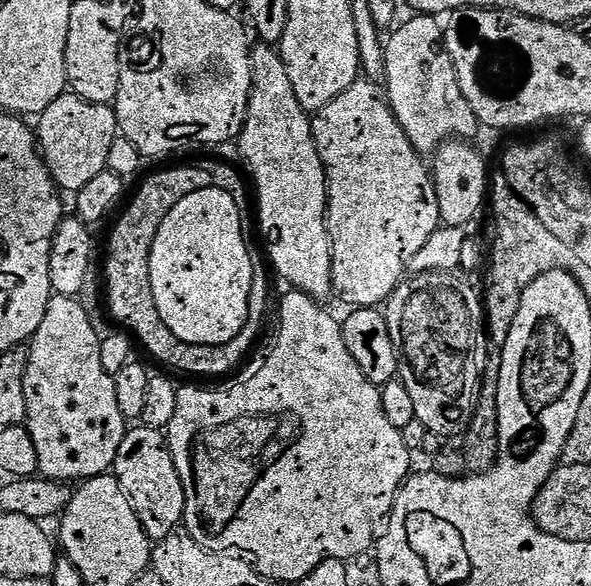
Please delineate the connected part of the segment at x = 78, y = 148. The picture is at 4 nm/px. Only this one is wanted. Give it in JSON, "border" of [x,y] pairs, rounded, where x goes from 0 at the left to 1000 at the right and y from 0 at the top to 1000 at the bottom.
{"border":[[[110,159],[95,166],[74,189],[63,198],[61,235],[66,253],[76,270],[85,297],[91,300],[91,311],[107,328],[129,329],[156,309],[156,302],[179,290],[183,282],[183,254],[190,254],[190,241],[201,235],[200,201],[191,181],[183,176],[157,176],[142,172],[134,162]]]}

